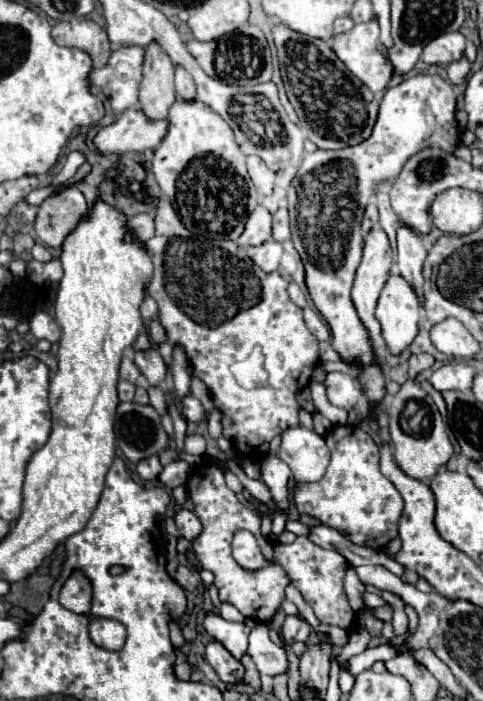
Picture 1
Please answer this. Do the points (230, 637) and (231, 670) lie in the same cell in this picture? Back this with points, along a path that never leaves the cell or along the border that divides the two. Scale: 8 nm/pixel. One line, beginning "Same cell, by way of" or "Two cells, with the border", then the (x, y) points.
Two cells, with the border (212, 640), (222, 643), (223, 647), (235, 659), (240, 660)

